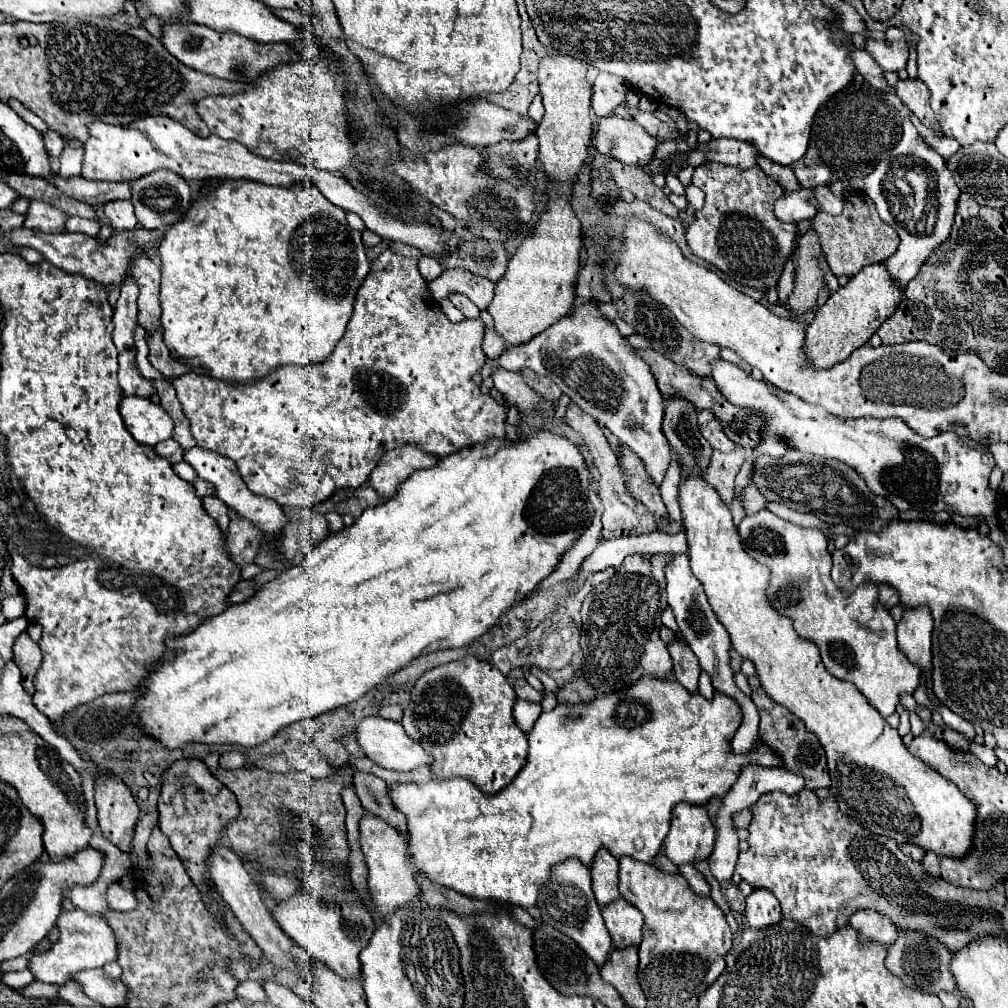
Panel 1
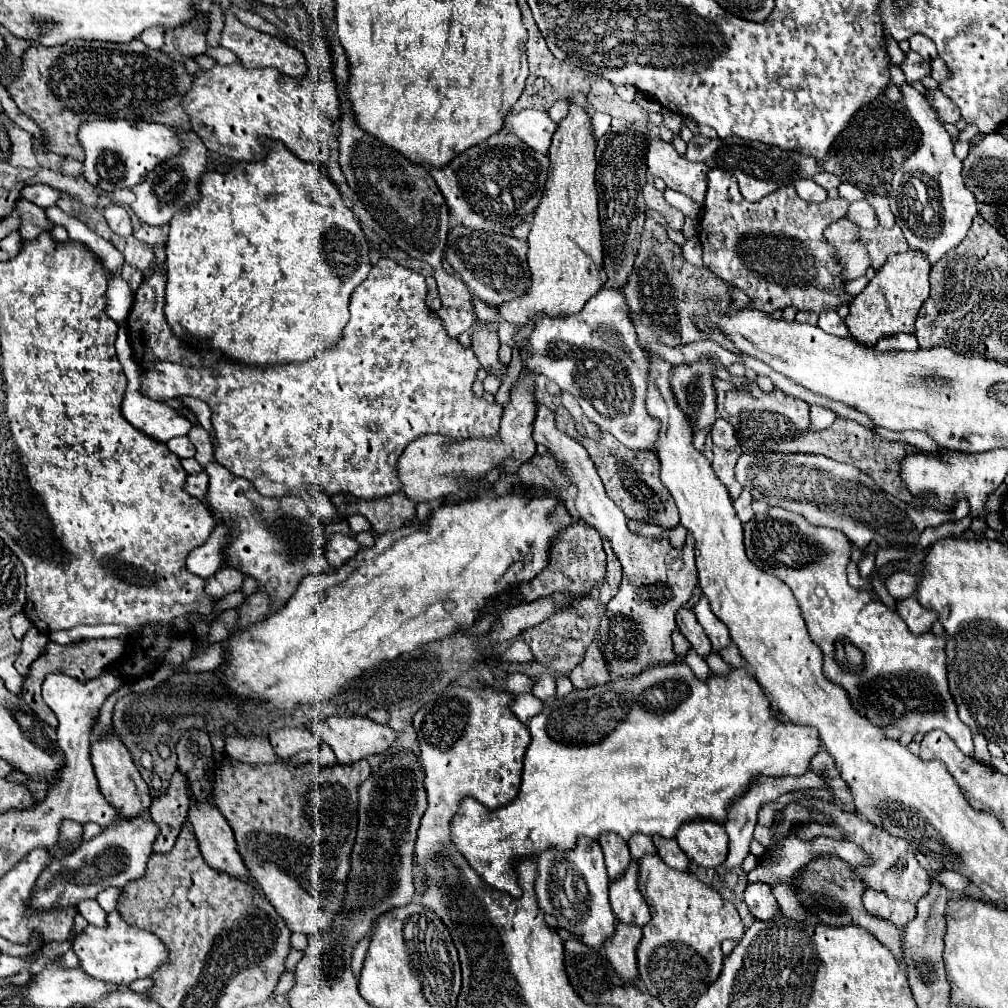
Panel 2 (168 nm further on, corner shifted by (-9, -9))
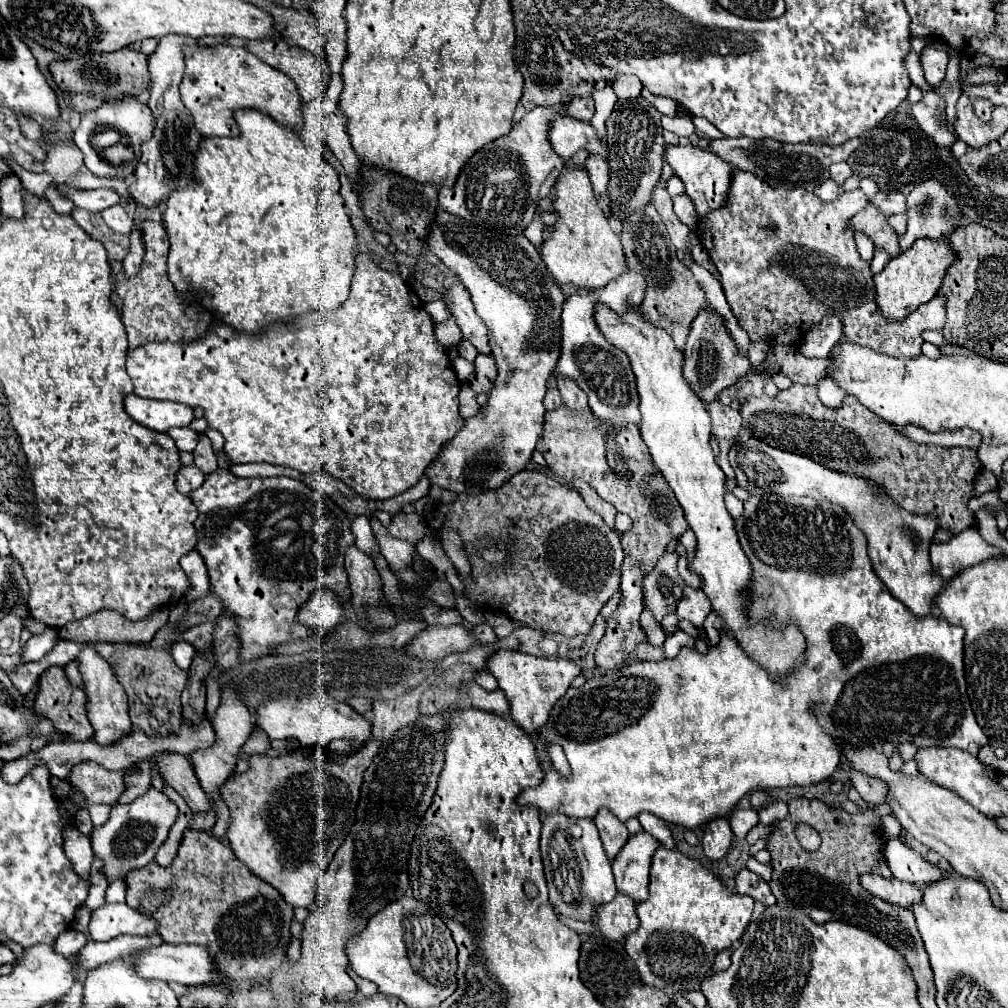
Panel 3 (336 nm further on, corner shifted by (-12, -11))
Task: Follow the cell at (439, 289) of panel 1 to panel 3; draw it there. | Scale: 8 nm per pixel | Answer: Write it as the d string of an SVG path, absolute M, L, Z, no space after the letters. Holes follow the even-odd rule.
M462 340L462 342L458 344L458 354L460 354L462 358L466 358L468 362L474 362L474 358L478 356L478 350L474 348L474 344L472 344L470 340Z

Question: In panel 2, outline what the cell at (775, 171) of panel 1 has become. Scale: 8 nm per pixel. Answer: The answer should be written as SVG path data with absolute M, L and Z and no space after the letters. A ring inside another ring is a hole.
M813 180L795 182L795 190L807 202L823 202L823 200L827 200L827 192L819 184L815 184Z

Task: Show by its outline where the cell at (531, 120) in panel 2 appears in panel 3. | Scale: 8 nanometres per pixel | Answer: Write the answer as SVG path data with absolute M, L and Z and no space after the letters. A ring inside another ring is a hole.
M556 116L548 130L548 142L552 150L564 160L572 158L578 148L586 148L590 154L598 152L606 158L606 142L598 140L594 128L588 122L580 122L574 118Z

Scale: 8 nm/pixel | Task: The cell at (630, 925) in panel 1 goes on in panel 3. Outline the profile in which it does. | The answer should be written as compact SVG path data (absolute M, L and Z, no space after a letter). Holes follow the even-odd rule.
M638 832L628 838L626 846L612 862L618 892L630 896L636 904L648 900L650 860L658 846L660 844L648 832Z

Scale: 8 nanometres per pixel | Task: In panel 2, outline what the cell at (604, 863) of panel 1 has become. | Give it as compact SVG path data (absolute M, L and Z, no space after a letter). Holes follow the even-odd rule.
M601 834L599 844L601 844L603 854L605 854L605 864L607 864L609 878L611 880L619 878L631 862L627 842L623 842L623 838L619 838L617 834Z

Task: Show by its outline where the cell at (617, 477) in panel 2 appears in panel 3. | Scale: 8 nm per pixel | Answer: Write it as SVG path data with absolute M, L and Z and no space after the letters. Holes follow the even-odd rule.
M558 406L544 414L542 442L542 454L552 474L566 482L572 482L574 478L588 482L606 502L614 504L618 512L624 512L634 520L634 526L622 534L622 550L626 554L620 582L622 598L614 614L606 620L606 634L594 654L600 672L618 670L624 666L630 652L634 652L634 648L646 638L638 622L642 614L642 576L646 574L646 568L664 554L668 542L678 540L688 530L688 524L678 500L670 488L666 488L666 482L634 424L630 424L626 432L618 432L618 428L610 428L610 424L598 420L590 410L574 412L566 406Z

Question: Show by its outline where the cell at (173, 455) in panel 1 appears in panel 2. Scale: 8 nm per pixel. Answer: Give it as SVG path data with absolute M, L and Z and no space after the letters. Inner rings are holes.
M187 436L171 438L171 442L167 442L167 448L179 458L191 458L195 454L195 446L191 446L191 440Z

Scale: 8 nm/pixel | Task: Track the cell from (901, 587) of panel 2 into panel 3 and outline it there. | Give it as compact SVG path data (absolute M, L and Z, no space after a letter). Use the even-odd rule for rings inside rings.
M970 526L950 538L946 544L932 544L930 546L930 562L932 572L948 582L956 572L970 568L982 560L1000 556L1002 550L990 546L980 536L976 526Z

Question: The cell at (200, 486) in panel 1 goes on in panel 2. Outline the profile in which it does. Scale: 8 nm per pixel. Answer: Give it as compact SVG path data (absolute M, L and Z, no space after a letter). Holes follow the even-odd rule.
M201 470L201 472L197 472L197 474L189 474L189 476L187 476L185 490L187 490L191 496L197 496L199 500L205 500L207 484L209 484L207 472L205 472L205 470Z

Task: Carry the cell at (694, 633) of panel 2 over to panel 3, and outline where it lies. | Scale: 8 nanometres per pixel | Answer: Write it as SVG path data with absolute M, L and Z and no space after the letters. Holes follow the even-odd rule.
M686 586L684 598L680 600L676 614L682 620L692 622L698 630L704 630L704 620L710 612L712 612L712 608L710 608L710 600L706 598L706 594L702 590L694 590L694 588Z

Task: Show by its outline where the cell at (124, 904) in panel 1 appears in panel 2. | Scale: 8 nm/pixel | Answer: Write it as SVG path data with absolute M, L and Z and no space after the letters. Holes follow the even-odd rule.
M107 888L107 890L103 890L99 896L97 896L97 900L99 900L99 904L101 904L101 908L105 910L105 912L113 912L115 910L115 902L119 900L119 894L121 890L115 890L115 888Z

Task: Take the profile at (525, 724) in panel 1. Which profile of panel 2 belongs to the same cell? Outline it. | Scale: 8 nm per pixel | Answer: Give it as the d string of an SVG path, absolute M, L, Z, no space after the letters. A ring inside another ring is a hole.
M521 694L521 696L513 696L509 708L521 722L527 722L529 718L537 716L543 710L543 702L533 694Z

